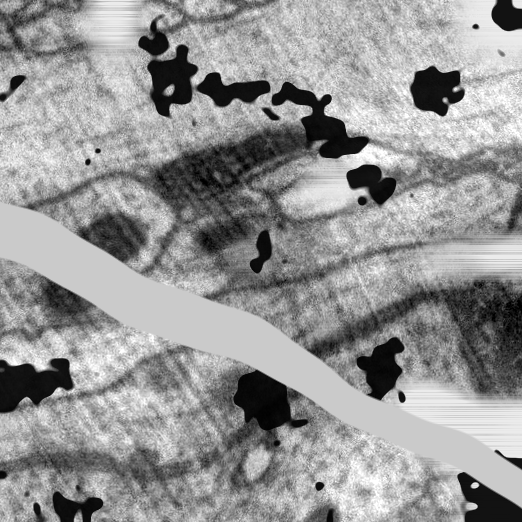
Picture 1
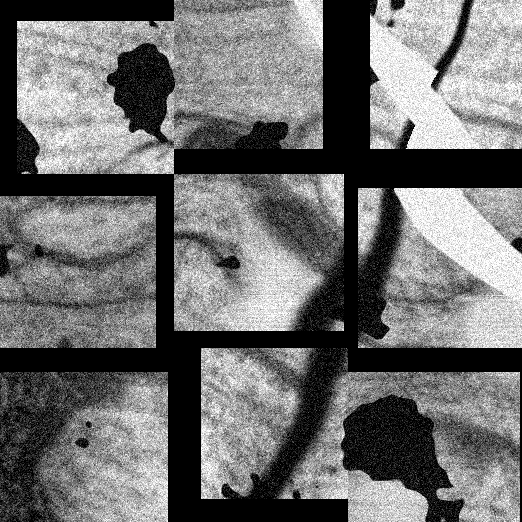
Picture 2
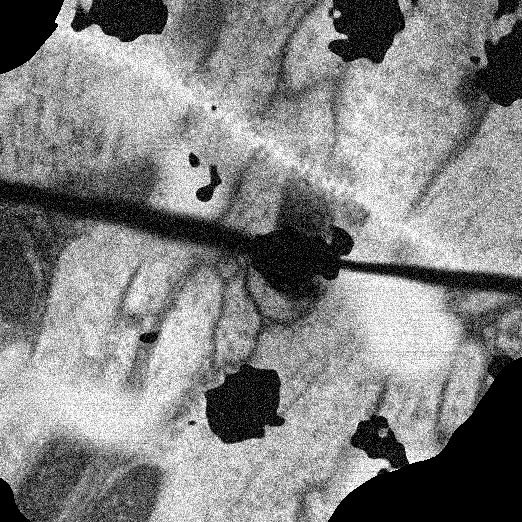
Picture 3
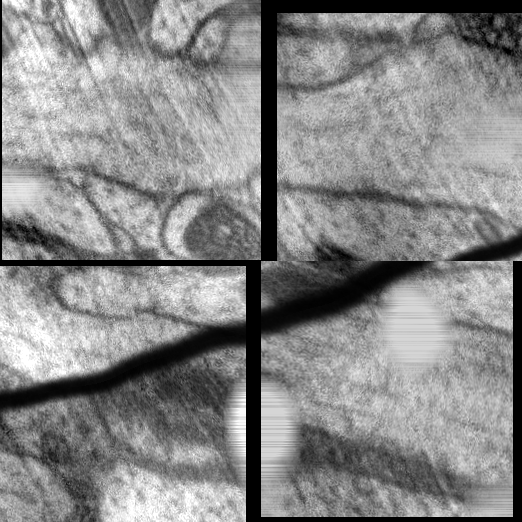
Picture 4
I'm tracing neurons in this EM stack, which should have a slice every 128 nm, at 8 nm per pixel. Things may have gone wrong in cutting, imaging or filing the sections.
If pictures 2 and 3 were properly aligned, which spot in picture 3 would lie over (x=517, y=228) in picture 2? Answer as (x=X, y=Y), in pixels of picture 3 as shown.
(x=438, y=66)

